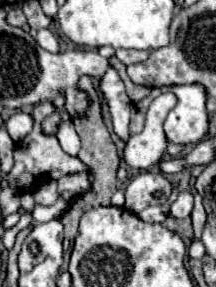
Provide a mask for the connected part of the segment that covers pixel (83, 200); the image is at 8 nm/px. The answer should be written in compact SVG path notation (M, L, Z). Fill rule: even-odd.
M83 76L83 78L79 80L79 88L89 94L91 106L89 106L89 112L87 112L87 114L75 116L73 124L75 124L75 130L77 130L77 134L79 134L79 138L81 138L79 158L91 168L91 174L95 176L95 182L93 182L91 190L85 192L85 194L81 194L81 196L77 196L77 198L71 202L69 210L61 216L61 222L63 222L63 228L65 228L65 238L67 238L69 242L73 242L75 236L77 236L79 218L83 216L83 212L87 212L89 208L95 208L95 206L109 206L109 204L111 204L111 196L113 196L115 190L117 190L117 186L115 186L115 182L117 182L115 174L117 174L117 168L119 168L119 162L121 162L121 158L119 158L119 154L117 154L117 148L115 148L115 144L113 144L113 140L111 140L111 134L109 134L109 130L107 130L107 126L105 126L105 122L103 122L103 116L101 116L103 94L99 92L97 82L95 82L91 76Z

